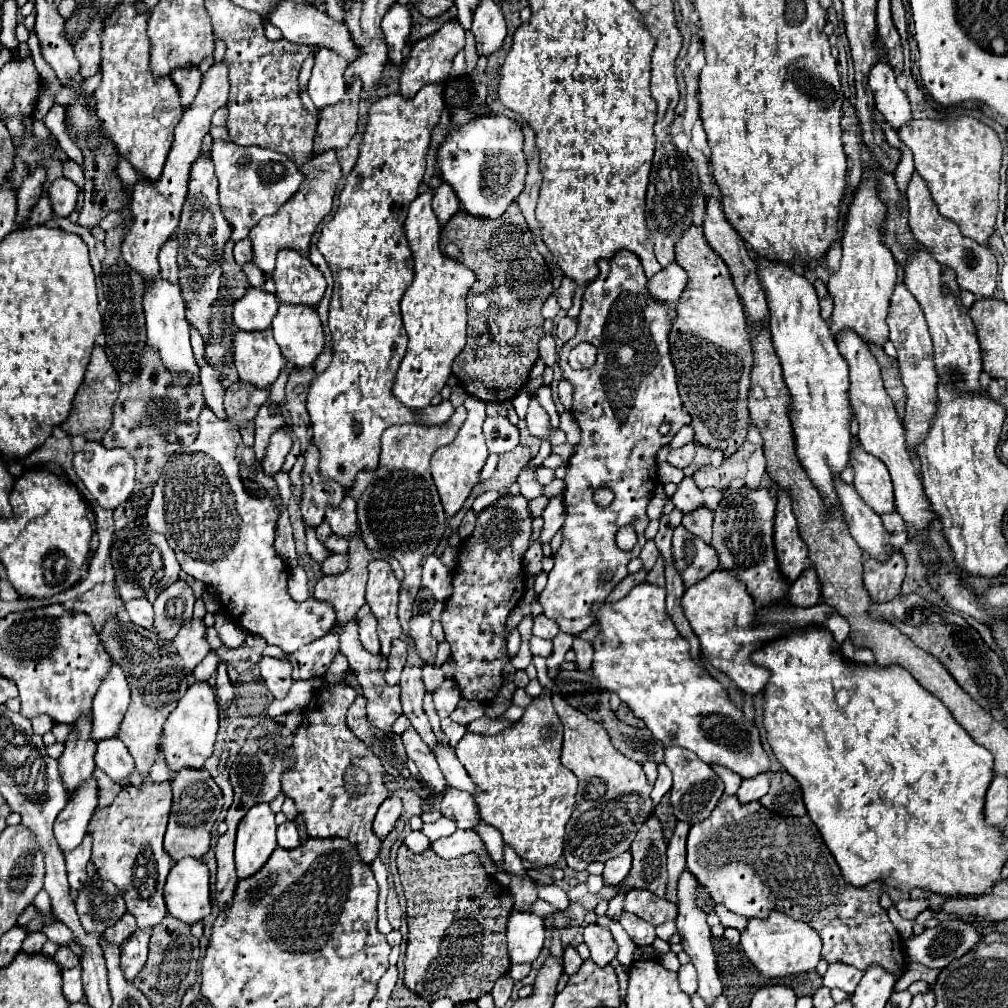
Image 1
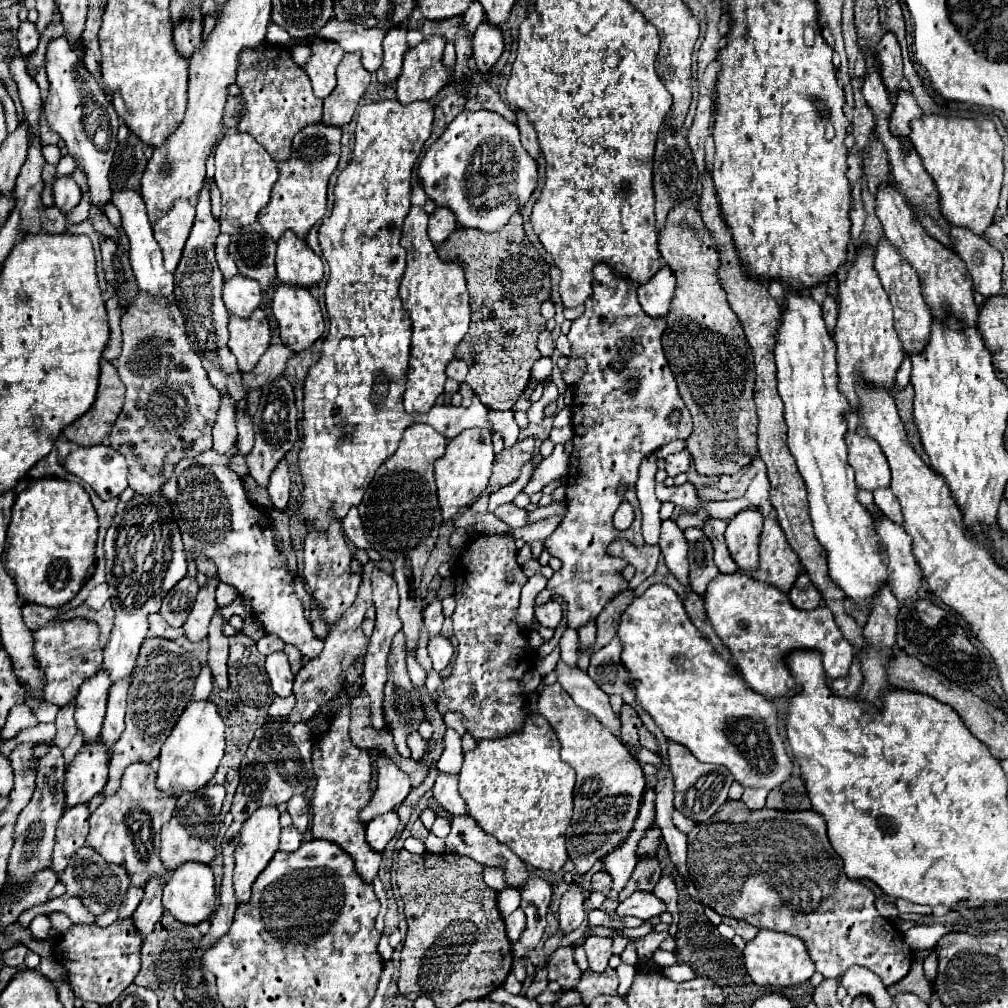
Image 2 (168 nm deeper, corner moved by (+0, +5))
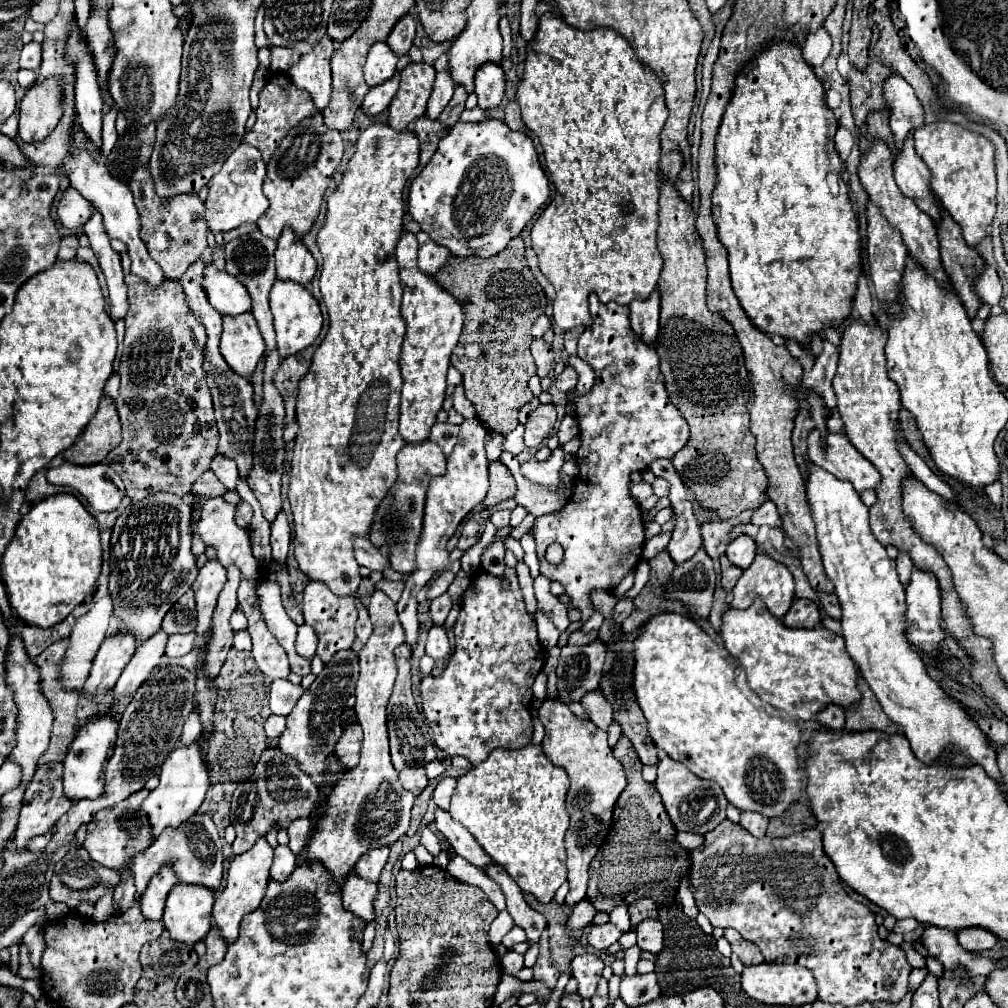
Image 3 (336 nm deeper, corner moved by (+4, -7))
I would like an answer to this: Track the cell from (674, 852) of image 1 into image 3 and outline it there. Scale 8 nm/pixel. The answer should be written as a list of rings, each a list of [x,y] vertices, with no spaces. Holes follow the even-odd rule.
[[[646,918],[636,926],[638,946],[648,952],[660,952],[664,946],[664,926],[658,918]]]

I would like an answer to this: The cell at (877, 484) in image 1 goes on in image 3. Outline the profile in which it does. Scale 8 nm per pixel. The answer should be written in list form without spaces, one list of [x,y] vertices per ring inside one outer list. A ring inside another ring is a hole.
[[[812,430],[808,436],[810,460],[836,478],[852,482],[858,494],[874,490],[880,484],[880,472],[850,444],[846,434],[830,434],[824,452],[816,452],[816,448],[820,448],[820,434]]]

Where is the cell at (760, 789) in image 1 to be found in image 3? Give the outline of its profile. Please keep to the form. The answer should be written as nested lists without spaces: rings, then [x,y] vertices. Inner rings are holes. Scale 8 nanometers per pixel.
[[[742,812],[740,814],[740,826],[746,828],[748,832],[752,832],[752,836],[760,838],[766,834],[768,818],[764,814],[758,814],[758,812]]]

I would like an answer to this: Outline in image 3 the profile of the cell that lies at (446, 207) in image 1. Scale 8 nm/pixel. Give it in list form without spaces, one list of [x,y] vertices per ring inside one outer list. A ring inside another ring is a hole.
[[[418,232],[416,234],[420,250],[418,250],[418,266],[422,272],[426,274],[436,274],[438,268],[448,260],[448,248],[436,244],[426,232]]]

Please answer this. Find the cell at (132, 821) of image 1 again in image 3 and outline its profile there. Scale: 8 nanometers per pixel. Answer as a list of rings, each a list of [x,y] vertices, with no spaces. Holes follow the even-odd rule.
[[[142,788],[138,792],[134,792],[132,796],[128,796],[126,800],[118,802],[112,808],[100,810],[94,820],[88,824],[88,836],[84,840],[84,848],[88,850],[90,858],[106,868],[122,868],[126,866],[136,854],[140,854],[142,850],[148,850],[148,846],[152,844],[152,826],[148,816],[142,812],[140,804],[144,802],[144,798],[150,794],[150,790]]]

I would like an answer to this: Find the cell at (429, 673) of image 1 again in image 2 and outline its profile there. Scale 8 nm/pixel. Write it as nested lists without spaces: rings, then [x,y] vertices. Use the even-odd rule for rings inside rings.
[[[432,636],[430,642],[428,642],[428,652],[430,652],[430,658],[432,658],[432,664],[434,664],[434,670],[444,670],[454,654],[454,646],[448,638],[444,636]]]

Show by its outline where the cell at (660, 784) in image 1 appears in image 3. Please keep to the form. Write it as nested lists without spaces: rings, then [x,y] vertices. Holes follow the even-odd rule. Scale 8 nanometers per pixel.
[[[624,904],[614,906],[610,910],[610,922],[616,924],[616,926],[620,926],[620,928],[624,928],[624,930],[630,930],[630,916],[628,916],[628,910],[626,910]]]

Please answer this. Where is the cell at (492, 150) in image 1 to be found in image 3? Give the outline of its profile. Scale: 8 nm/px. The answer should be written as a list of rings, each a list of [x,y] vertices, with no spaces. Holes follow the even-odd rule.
[[[488,118],[484,122],[456,122],[444,138],[440,138],[436,156],[414,178],[408,194],[408,212],[436,244],[446,246],[456,256],[482,256],[498,254],[510,238],[518,236],[522,228],[548,200],[548,178],[538,162],[538,152],[532,138],[524,132],[510,130],[504,122]]]

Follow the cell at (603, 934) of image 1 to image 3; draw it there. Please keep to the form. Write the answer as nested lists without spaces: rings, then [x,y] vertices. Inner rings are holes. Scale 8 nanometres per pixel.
[[[582,954],[572,960],[570,968],[572,976],[578,980],[578,994],[582,998],[590,998],[596,992],[598,980],[602,978],[604,960],[596,954]]]

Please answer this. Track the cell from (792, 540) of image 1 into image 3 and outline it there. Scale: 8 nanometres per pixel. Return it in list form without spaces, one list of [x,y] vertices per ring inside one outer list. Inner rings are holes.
[[[756,554],[752,566],[742,572],[732,590],[732,606],[748,608],[756,594],[762,596],[768,610],[778,618],[788,612],[794,598],[794,578],[790,570],[768,554]]]

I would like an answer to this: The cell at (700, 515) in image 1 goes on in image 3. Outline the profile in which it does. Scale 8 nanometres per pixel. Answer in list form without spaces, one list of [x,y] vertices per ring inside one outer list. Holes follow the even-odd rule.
[[[720,556],[720,568],[722,568],[722,572],[720,572],[720,576],[722,576],[722,578],[720,578],[720,584],[722,584],[722,588],[730,594],[732,588],[734,588],[734,584],[736,584],[736,580],[738,580],[740,574],[742,574],[742,570],[736,568],[736,566],[732,566],[726,556]]]

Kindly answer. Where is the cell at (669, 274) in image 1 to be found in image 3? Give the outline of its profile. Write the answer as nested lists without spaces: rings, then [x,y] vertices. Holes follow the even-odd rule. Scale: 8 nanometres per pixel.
[[[656,290],[646,300],[630,302],[630,324],[632,324],[632,330],[646,344],[652,344],[656,340],[658,316],[660,316],[660,294]]]

